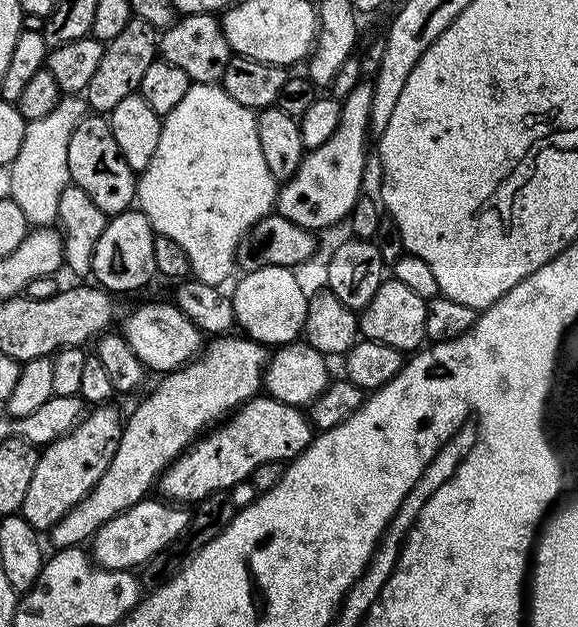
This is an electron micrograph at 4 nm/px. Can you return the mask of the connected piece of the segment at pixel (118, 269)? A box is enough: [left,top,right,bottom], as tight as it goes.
[91,207,157,295]

